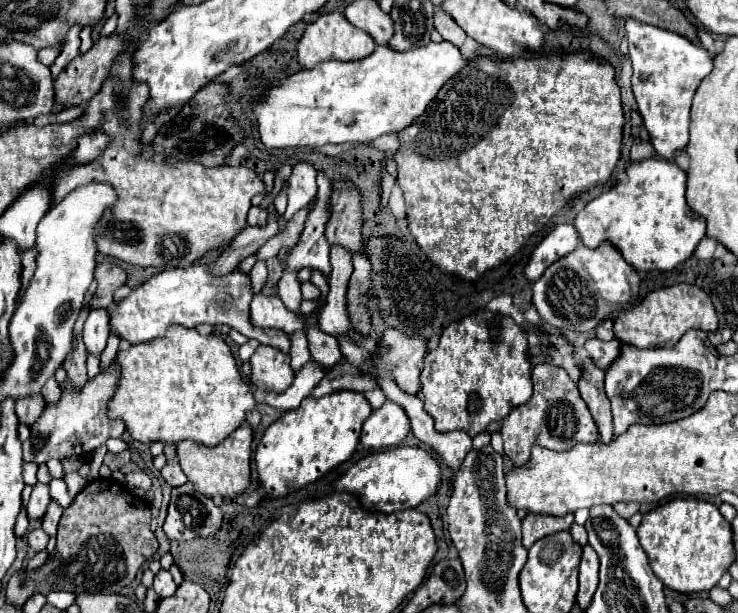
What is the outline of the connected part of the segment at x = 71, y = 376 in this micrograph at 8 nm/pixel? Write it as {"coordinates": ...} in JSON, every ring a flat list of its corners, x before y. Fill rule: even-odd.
{"coordinates":[[84,312,78,316,76,320,76,326,74,326,74,348,70,350,70,354,66,356,64,360,64,370,66,370,66,378,76,384,76,388,82,388,88,380,86,376,86,348,84,348,84,342,82,342,82,324,84,324,86,316]]}

